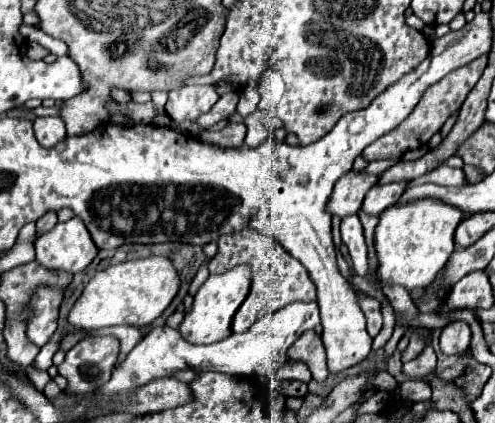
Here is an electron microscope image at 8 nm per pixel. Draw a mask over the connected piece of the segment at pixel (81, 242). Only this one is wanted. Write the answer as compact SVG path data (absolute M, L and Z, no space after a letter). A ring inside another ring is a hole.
M81 218L59 222L53 230L39 236L35 250L41 266L69 272L85 270L99 252Z

